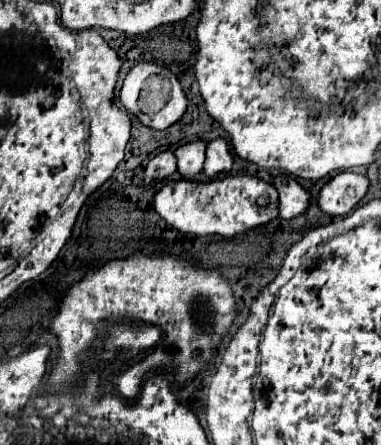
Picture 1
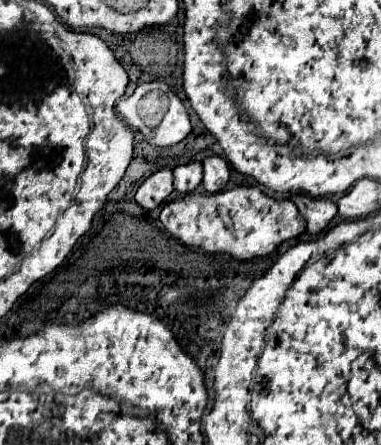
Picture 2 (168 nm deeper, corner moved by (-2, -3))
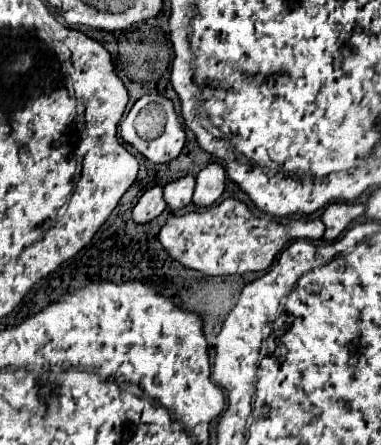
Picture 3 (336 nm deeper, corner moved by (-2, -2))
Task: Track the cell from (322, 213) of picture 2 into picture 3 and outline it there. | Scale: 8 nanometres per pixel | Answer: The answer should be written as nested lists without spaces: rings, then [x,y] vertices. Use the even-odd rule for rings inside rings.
[[[344,202],[344,204],[330,204],[324,212],[322,212],[322,222],[326,226],[326,232],[324,232],[324,242],[332,242],[334,238],[338,238],[346,226],[358,218],[360,214],[364,214],[364,206],[362,204],[352,204],[352,202]]]

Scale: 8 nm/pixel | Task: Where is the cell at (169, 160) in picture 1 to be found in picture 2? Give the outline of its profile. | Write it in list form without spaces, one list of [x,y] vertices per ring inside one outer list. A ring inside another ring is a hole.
[[[162,169],[158,173],[154,173],[152,177],[148,177],[136,191],[136,203],[146,209],[152,211],[156,207],[160,207],[162,203],[166,203],[166,199],[170,197],[170,193],[174,191],[172,187],[172,171],[170,169]]]

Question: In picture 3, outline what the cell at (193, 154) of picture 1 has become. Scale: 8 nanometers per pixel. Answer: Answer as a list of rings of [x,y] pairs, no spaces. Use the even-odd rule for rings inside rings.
[[[186,174],[186,176],[166,184],[164,186],[164,200],[166,200],[168,208],[178,210],[178,208],[188,206],[192,202],[194,186],[196,186],[196,178],[192,174]]]

